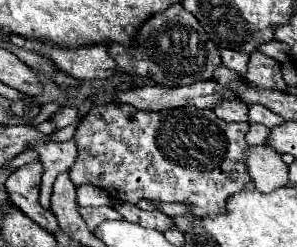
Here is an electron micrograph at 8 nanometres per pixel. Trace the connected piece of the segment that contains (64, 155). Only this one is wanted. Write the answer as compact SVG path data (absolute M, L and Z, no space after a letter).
M75 139L67 143L39 143L33 147L41 155L43 163L43 177L41 177L41 205L43 209L49 209L49 199L51 199L51 187L53 181L59 173L69 171L78 156Z

